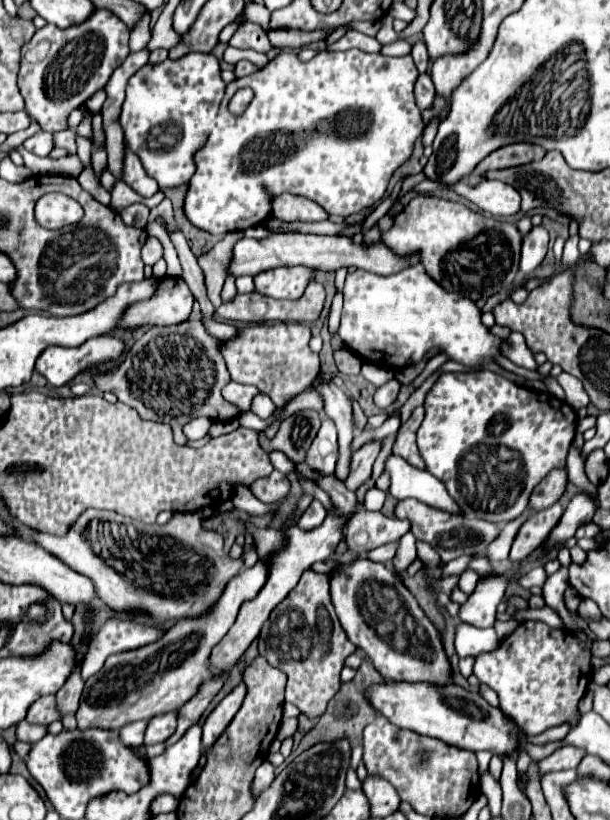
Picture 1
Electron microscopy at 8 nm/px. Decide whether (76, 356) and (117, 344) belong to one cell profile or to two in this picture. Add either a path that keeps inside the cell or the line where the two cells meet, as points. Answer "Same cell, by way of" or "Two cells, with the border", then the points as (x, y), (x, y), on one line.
Same cell, by way of (92, 344)

